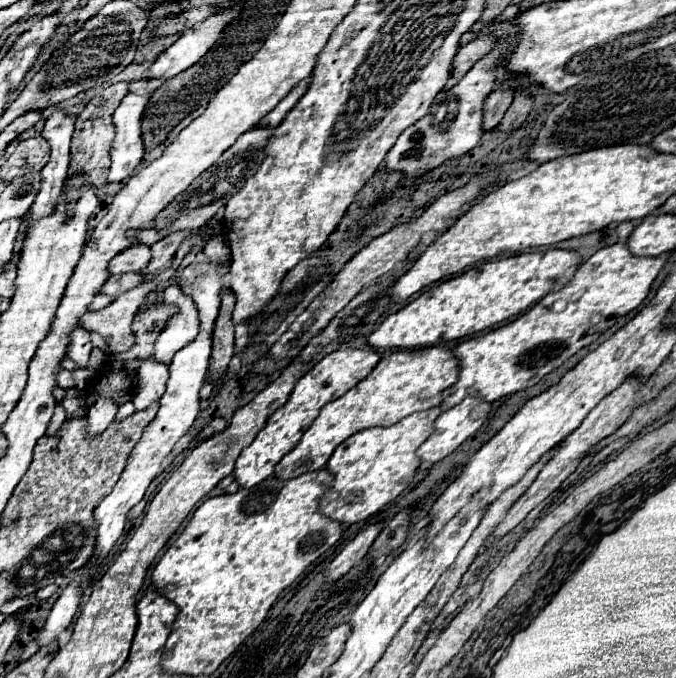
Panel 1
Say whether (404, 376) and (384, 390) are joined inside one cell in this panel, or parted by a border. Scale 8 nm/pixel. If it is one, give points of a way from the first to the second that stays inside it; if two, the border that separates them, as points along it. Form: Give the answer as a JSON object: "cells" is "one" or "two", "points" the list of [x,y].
{"cells":"one","points":[[394,384]]}

